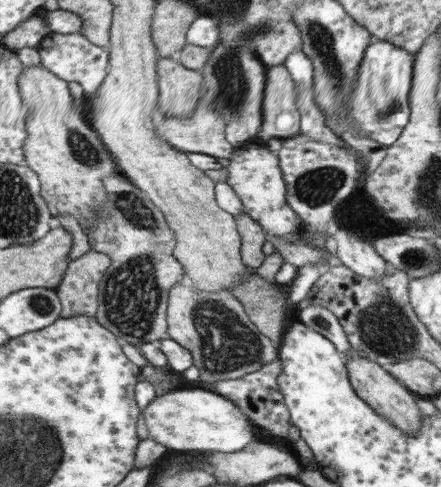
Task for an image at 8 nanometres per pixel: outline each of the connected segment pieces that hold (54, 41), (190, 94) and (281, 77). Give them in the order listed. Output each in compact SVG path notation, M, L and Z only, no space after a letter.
M51 33L45 36L36 47L40 58L40 66L45 70L52 71L57 78L65 79L68 83L77 83L88 97L96 92L103 77L108 71L108 50L107 47L91 44L81 34Z
M176 59L159 61L160 110L165 117L189 117L201 98L202 75L184 68Z
M282 65L269 66L264 73L262 121L255 138L263 142L269 138L291 138L298 134L300 121L291 76Z

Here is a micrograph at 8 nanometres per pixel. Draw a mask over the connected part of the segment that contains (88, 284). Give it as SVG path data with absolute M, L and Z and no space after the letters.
M94 248L68 262L60 284L55 288L61 305L59 317L95 316L99 280L110 264L109 257L95 252Z

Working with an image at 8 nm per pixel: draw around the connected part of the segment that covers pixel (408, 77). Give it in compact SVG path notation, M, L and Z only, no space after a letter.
M372 40L365 49L358 66L358 76L351 95L345 103L345 116L357 122L361 134L369 134L373 142L388 147L399 140L401 132L408 124L410 108L408 96L412 81L414 55L385 40Z

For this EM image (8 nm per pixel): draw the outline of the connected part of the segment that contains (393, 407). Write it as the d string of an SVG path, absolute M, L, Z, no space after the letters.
M354 352L349 358L346 358L344 363L352 388L359 395L359 398L363 399L377 415L387 418L393 426L397 426L397 430L409 434L409 438L413 434L417 434L417 430L420 429L421 414L419 414L419 408L415 406L415 396L407 390L407 387L399 379L395 379L387 370L379 368L377 362Z

